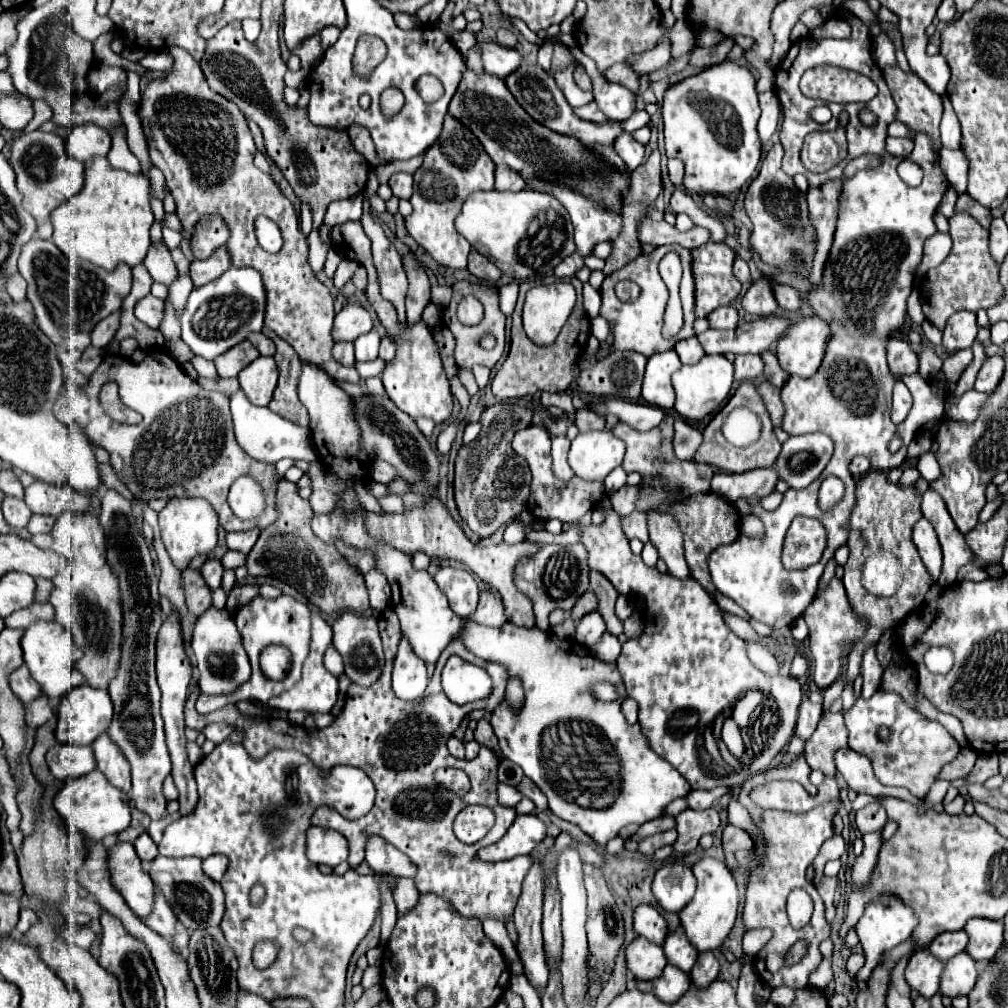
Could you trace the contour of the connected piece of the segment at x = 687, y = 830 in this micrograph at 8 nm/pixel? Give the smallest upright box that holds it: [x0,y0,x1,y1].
[673,807,719,853]

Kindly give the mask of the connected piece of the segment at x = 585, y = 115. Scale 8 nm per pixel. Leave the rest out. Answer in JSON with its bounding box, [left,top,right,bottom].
[575,101,607,123]

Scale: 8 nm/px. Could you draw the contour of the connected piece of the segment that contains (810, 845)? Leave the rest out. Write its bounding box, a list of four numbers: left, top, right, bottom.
[739,787,840,987]

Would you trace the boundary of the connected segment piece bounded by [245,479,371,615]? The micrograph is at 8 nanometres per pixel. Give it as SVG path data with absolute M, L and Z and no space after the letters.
M283 479L277 487L277 507L279 507L279 521L269 525L261 531L257 543L253 545L251 553L247 555L247 571L251 577L277 577L279 581L291 585L299 593L303 593L309 603L319 607L323 613L367 613L369 593L363 581L363 575L357 573L347 561L337 553L333 545L323 543L311 531L311 503L301 499L297 493L297 485Z

